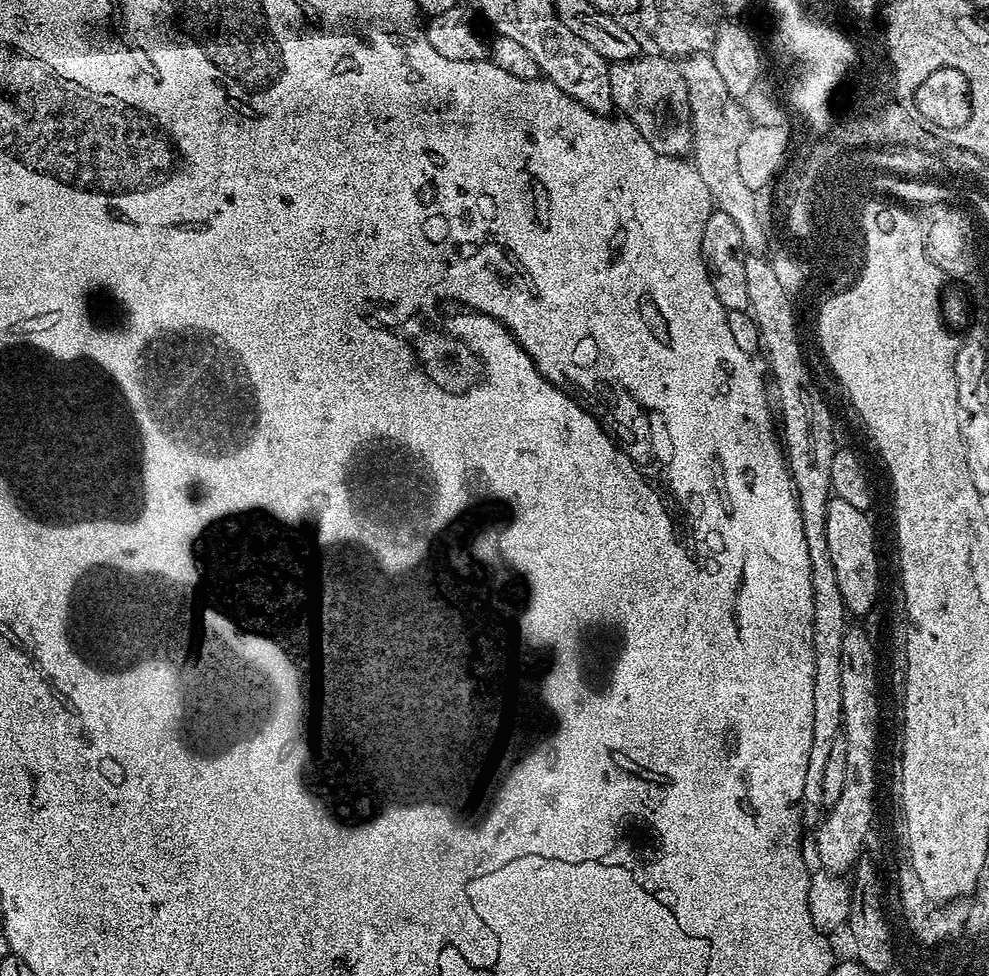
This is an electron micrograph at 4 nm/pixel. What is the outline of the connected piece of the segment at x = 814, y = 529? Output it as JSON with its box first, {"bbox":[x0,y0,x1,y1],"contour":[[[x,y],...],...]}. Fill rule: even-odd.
{"bbox":[744,254,850,826],"contour":[[[752,254],[745,259],[744,265],[746,266],[746,291],[750,297],[748,311],[751,312],[754,322],[760,331],[760,346],[765,353],[768,351],[768,362],[772,366],[772,376],[776,379],[777,390],[780,391],[780,412],[778,408],[778,416],[779,419],[780,416],[784,419],[784,432],[782,428],[782,451],[786,457],[788,475],[792,477],[792,489],[796,491],[798,510],[802,514],[802,534],[806,538],[806,554],[810,554],[810,590],[814,594],[814,622],[812,623],[812,645],[814,646],[814,734],[810,734],[810,754],[808,755],[808,761],[806,762],[806,786],[804,787],[802,820],[805,825],[812,824],[811,826],[816,826],[819,825],[822,819],[822,813],[826,808],[824,795],[822,794],[822,777],[826,771],[826,761],[830,759],[830,750],[834,746],[834,738],[838,738],[842,735],[842,729],[844,727],[844,715],[842,714],[842,638],[846,634],[848,627],[850,627],[850,613],[848,607],[842,602],[842,590],[838,590],[838,573],[834,570],[834,562],[830,558],[830,545],[826,542],[826,506],[828,505],[828,501],[831,500],[834,495],[832,483],[830,482],[830,462],[836,453],[838,441],[836,441],[835,434],[832,433],[832,412],[828,409],[827,402],[820,397],[819,390],[812,385],[812,376],[808,373],[808,364],[804,361],[803,350],[800,349],[799,330],[801,329],[798,327],[798,323],[793,319],[789,302],[785,297],[785,290],[781,287],[781,283],[778,282],[777,275],[774,274],[774,269],[771,266],[770,261],[768,261],[768,259],[763,255]]]}

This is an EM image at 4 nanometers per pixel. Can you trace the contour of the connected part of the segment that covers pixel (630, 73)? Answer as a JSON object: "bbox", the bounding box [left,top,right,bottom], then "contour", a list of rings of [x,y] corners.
{"bbox":[608,54,692,157],"contour":[[[641,54],[634,60],[608,65],[608,81],[615,111],[628,120],[658,150],[667,156],[687,157],[692,151],[692,125],[688,118],[688,91],[679,67],[663,54]]]}

